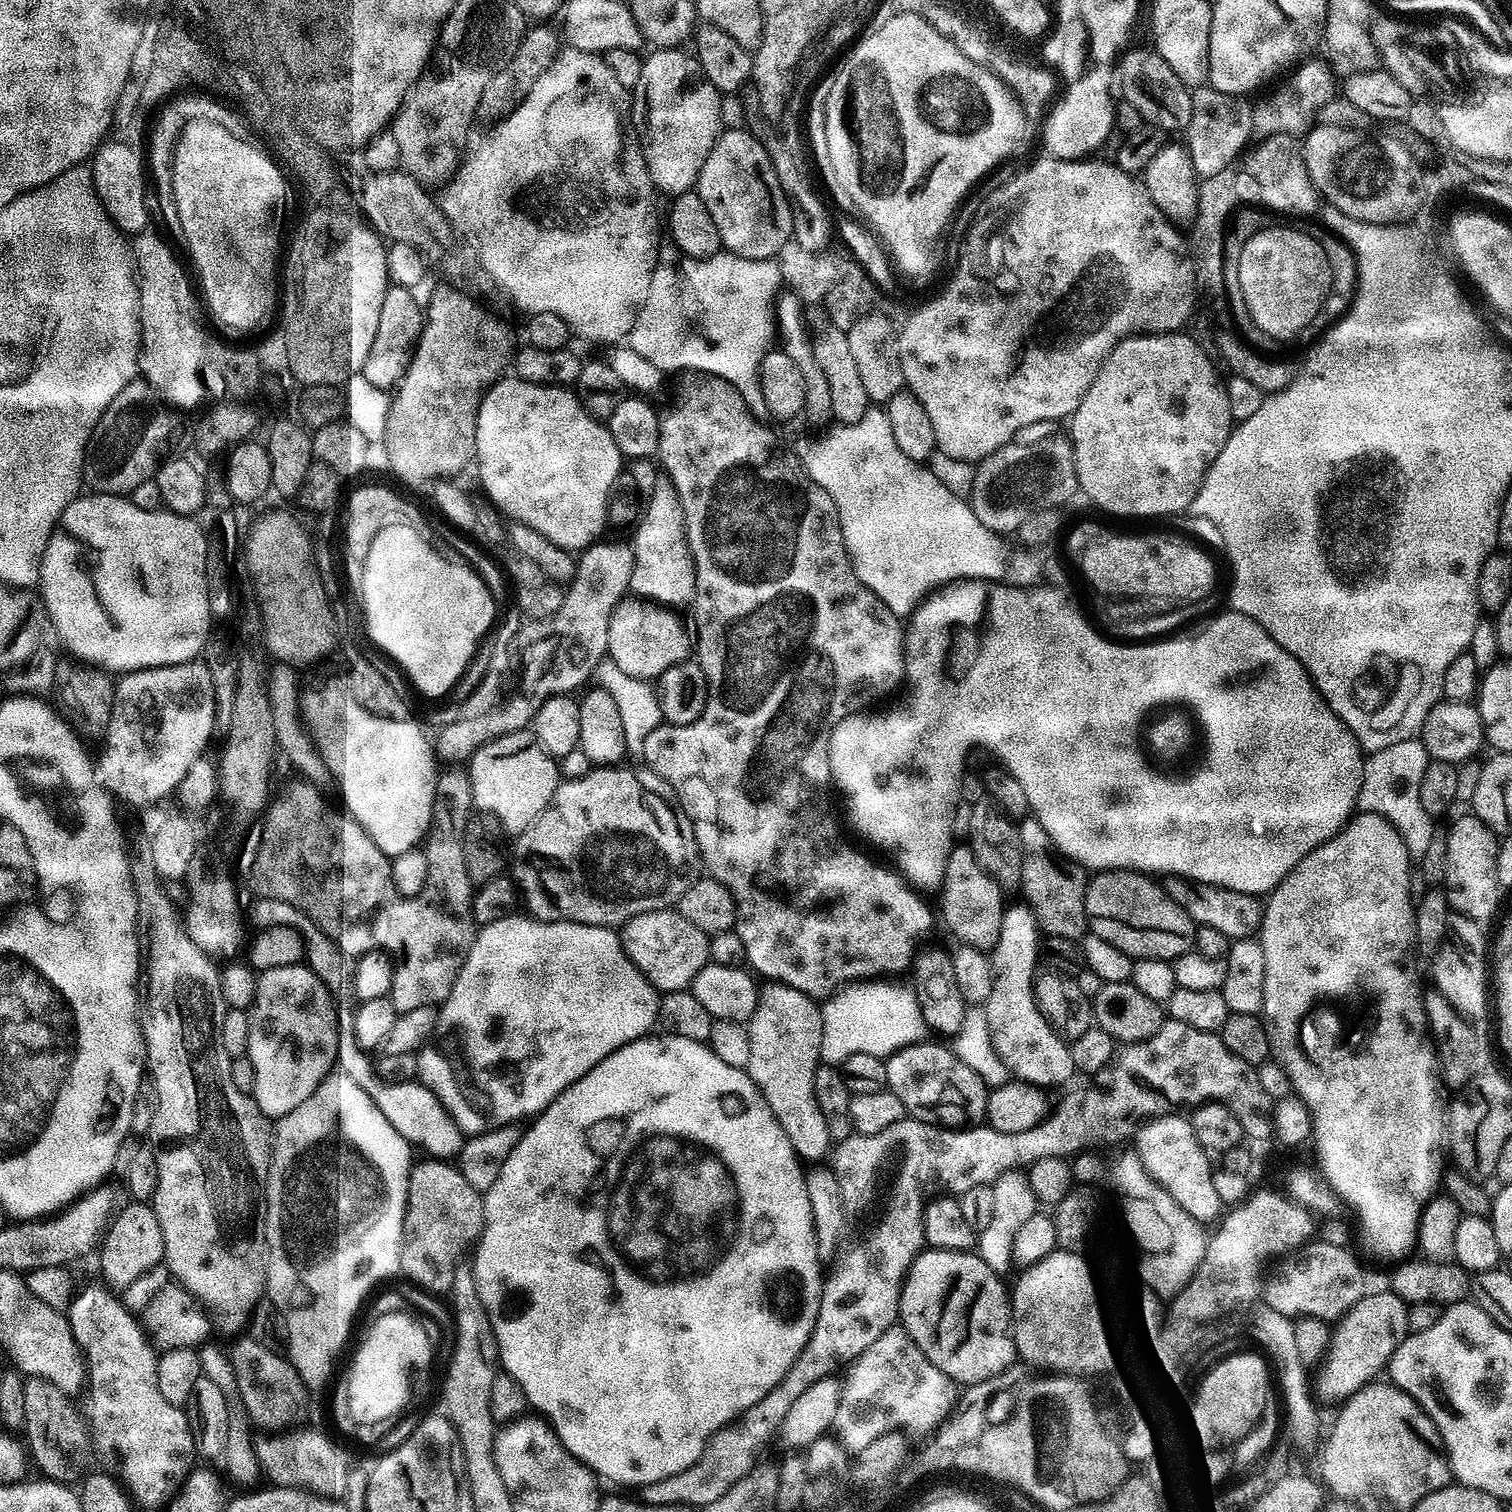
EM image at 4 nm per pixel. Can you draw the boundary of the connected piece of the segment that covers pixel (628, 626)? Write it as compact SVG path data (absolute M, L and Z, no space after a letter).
M625 598L614 610L608 627L607 655L624 671L639 680L651 681L675 664L689 659L694 640L684 629L684 624L675 616L673 609L661 606L647 598Z

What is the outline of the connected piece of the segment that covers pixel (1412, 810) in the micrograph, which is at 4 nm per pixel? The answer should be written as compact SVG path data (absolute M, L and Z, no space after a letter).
M1418 738L1394 742L1394 746L1371 753L1364 762L1362 786L1356 799L1359 811L1378 814L1398 830L1409 857L1416 862L1422 860L1433 834L1438 830L1432 825L1435 824L1433 816L1422 810L1422 798L1418 798L1418 786L1428 763L1428 751Z

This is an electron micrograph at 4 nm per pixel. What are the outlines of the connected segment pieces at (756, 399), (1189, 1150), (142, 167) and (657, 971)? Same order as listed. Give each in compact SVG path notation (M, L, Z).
M722 250L706 260L685 259L680 262L684 264L677 268L664 263L657 263L650 278L650 290L636 314L632 331L626 337L627 347L638 350L638 354L642 354L646 362L658 366L662 374L680 374L691 370L722 378L736 387L748 408L763 409L760 364L770 350L771 344L768 343L772 336L774 340L778 332L774 313L782 292L779 263L775 259L747 260L727 250Z
M1157 1115L1155 1118L1141 1123L1135 1129L1135 1140L1134 1152L1140 1161L1140 1167L1152 1179L1157 1180L1193 1218L1201 1222L1209 1222L1208 1220L1216 1222L1221 1219L1220 1194L1215 1189L1212 1180L1214 1167L1212 1168L1211 1162L1208 1161L1209 1153L1200 1144L1195 1130L1192 1128L1192 1121L1187 1115Z
M109 139L90 157L92 185L100 199L100 205L106 210L112 223L121 233L140 232L148 224L148 204L144 201L144 180L146 184L146 160L140 156L136 148L120 145L116 140Z
M676 910L638 914L623 924L619 937L630 962L634 962L637 970L661 994L685 991L698 970L710 963L709 937L702 930L698 930L698 926L690 926L690 922L686 922L686 918L682 918Z

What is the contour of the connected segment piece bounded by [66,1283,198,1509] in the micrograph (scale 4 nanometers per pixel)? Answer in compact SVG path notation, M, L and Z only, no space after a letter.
M97 1284L84 1289L81 1287L75 1293L71 1307L66 1312L71 1321L73 1334L77 1338L83 1337L84 1316L88 1316L88 1337L82 1340L82 1344L84 1348L88 1347L88 1352L86 1351L88 1418L86 1414L86 1420L90 1425L90 1440L93 1445L96 1443L97 1450L106 1459L120 1460L119 1475L122 1477L122 1483L129 1497L139 1507L141 1504L144 1508L163 1509L180 1491L180 1485L198 1460L194 1438L188 1425L188 1414L181 1405L171 1404L166 1402L166 1398L162 1398L162 1393L158 1390L156 1369L158 1352L145 1336L141 1321L124 1308L124 1301L119 1295Z

